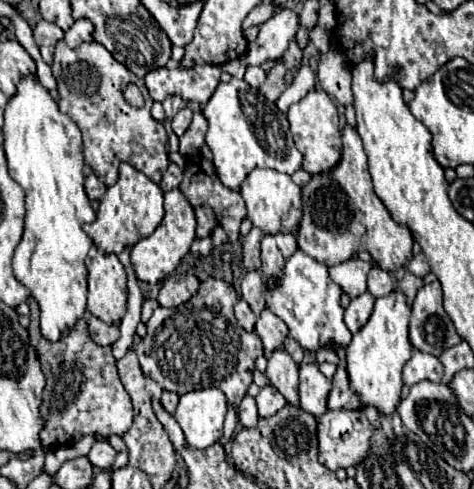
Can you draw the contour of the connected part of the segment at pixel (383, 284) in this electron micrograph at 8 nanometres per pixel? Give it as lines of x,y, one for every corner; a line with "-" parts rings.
371,267
369,275
367,275
367,291
373,297
383,297
389,295
395,289
395,279
391,277
391,273
387,273
381,267

